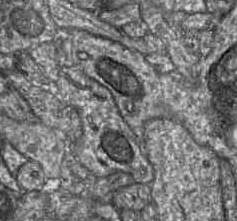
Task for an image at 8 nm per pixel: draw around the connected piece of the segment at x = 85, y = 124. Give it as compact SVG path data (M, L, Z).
M70 62L60 68L59 78L51 88L62 101L74 107L80 116L83 133L77 143L71 144L71 151L84 167L97 178L115 172L125 172L133 177L135 183L149 185L152 183L154 178L152 165L140 141L121 116L107 88Z

